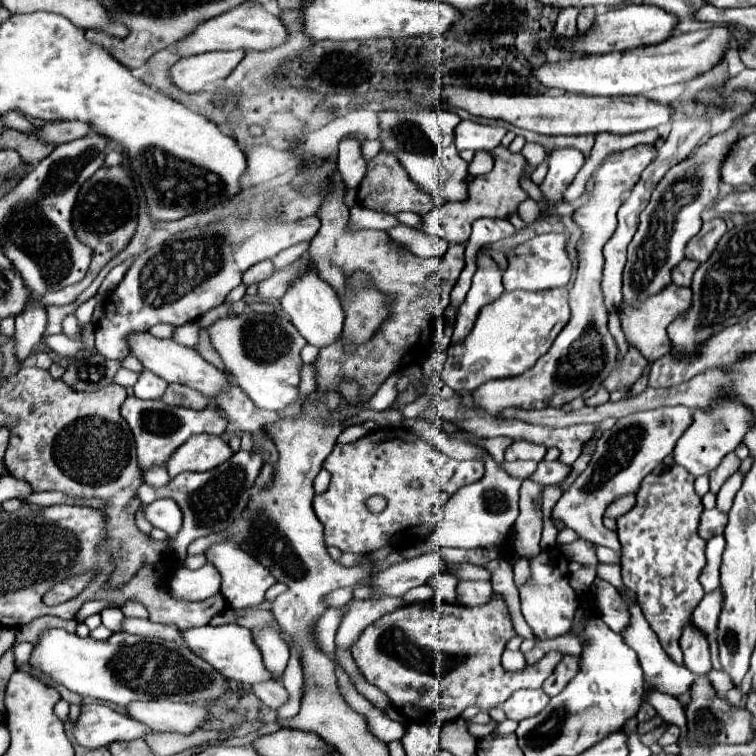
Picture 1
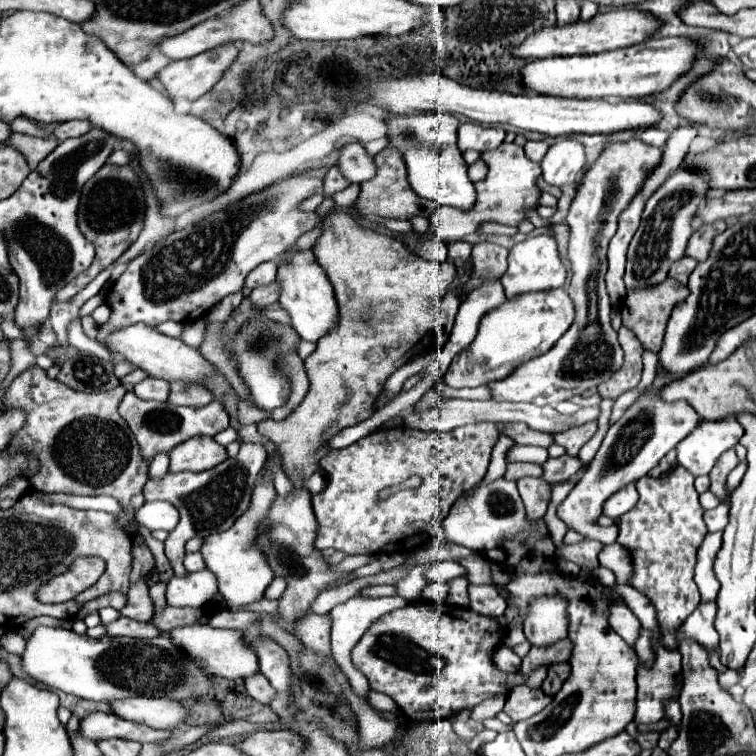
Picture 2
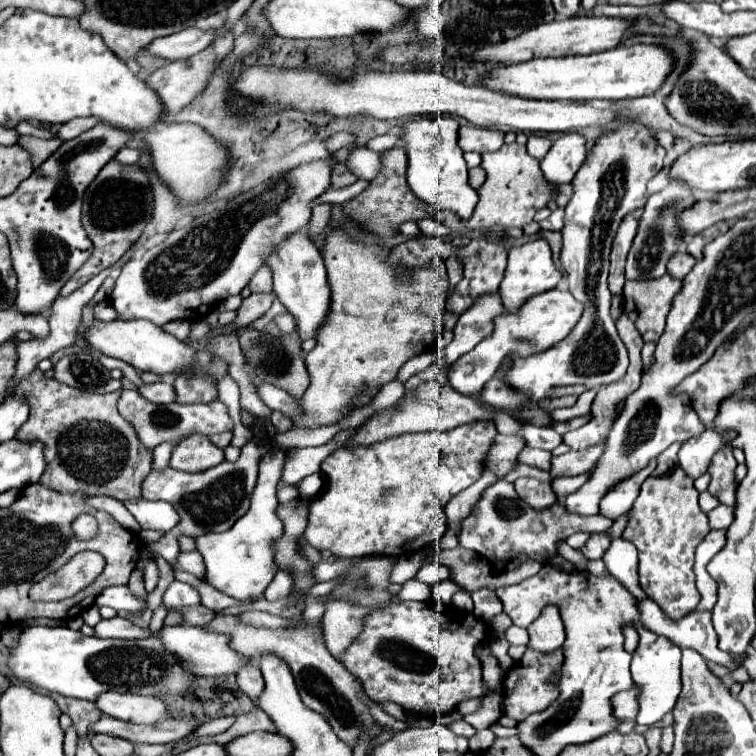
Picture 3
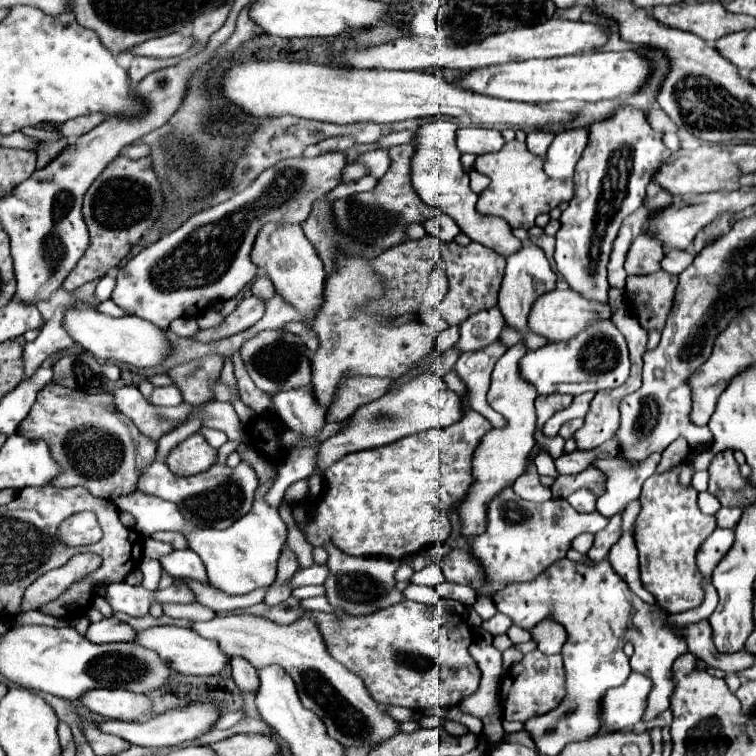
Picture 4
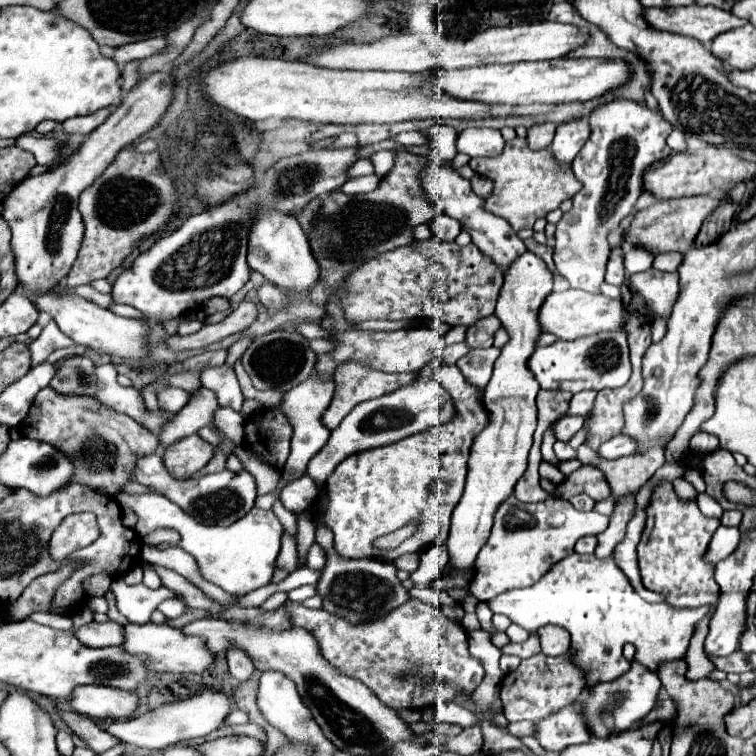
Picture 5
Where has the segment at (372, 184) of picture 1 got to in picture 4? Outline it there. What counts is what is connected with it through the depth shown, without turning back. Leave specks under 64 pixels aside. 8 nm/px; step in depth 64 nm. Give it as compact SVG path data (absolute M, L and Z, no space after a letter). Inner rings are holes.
M412 144L392 146L388 150L390 156L390 168L388 172L378 180L374 190L362 192L344 200L334 202L334 214L340 230L352 234L358 240L364 240L368 244L378 244L382 250L392 248L406 238L406 226L412 222L424 222L424 218L434 218L440 212L426 202L422 202L410 184L410 158L412 158ZM426 204L426 208L424 208Z

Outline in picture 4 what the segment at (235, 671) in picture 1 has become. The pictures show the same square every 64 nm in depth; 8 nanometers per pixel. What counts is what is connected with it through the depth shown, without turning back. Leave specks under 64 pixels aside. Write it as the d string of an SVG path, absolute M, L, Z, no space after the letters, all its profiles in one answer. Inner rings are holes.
M156 626L138 632L136 640L142 646L148 646L150 650L156 650L164 662L170 664L170 668L178 674L196 674L196 676L208 676L218 674L230 664L230 656L220 650L220 646L214 640L202 638L192 628L178 628L178 626Z

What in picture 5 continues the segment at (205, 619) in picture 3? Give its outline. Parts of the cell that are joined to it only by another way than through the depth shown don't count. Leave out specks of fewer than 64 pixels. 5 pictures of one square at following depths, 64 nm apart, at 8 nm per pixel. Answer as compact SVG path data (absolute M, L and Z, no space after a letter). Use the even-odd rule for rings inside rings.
M174 598L174 600L164 600L164 602L158 606L158 610L160 610L166 618L178 618L178 616L186 614L186 604L184 604L182 600L178 600L178 598Z

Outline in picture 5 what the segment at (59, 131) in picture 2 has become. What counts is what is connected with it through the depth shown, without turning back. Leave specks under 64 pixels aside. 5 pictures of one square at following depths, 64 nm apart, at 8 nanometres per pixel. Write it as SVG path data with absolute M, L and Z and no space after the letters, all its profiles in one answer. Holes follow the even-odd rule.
M102 108L94 114L88 116L76 116L66 120L66 134L90 134L94 128L98 128L108 116L110 116L110 108Z

